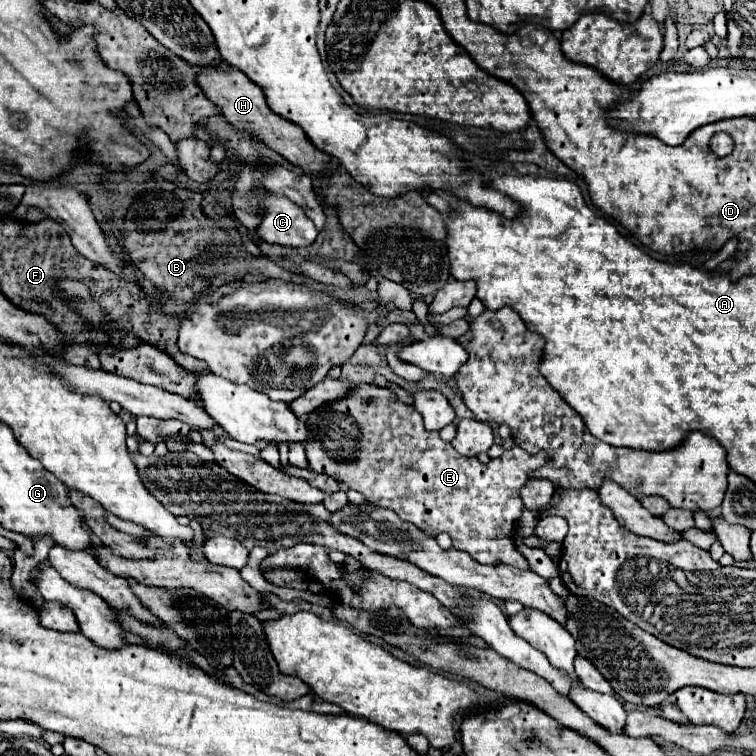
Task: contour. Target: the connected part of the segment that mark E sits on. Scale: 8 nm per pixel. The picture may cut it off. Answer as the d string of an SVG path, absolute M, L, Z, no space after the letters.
M359 383L349 389L345 397L317 407L305 417L305 425L309 433L305 453L313 471L343 481L349 489L363 493L369 503L395 511L403 521L417 525L429 537L437 537L439 533L451 535L453 545L479 563L505 563L517 569L529 567L527 559L515 549L513 533L517 519L525 511L519 491L529 481L529 473L551 463L551 457L545 451L529 455L519 445L513 445L503 453L503 457L491 459L483 465L477 457L459 455L451 443L443 443L437 431L427 431L423 427L423 417L413 405L401 403L395 393L373 383Z

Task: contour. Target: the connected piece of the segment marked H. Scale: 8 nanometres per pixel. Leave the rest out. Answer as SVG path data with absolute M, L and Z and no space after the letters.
M227 63L213 65L209 69L207 67L197 67L197 69L199 69L199 73L195 77L195 83L201 87L205 97L209 97L209 101L213 101L221 109L223 117L233 127L253 133L257 139L261 139L265 145L275 149L287 161L291 161L293 165L301 165L305 169L305 173L317 175L317 173L321 173L321 169L327 169L327 163L331 161L331 157L327 153L319 151L315 145L311 145L311 141L299 129L299 125L285 121L281 115L273 113L265 101L263 91L253 81L249 81L249 77L245 73L237 71L235 67L231 67Z

